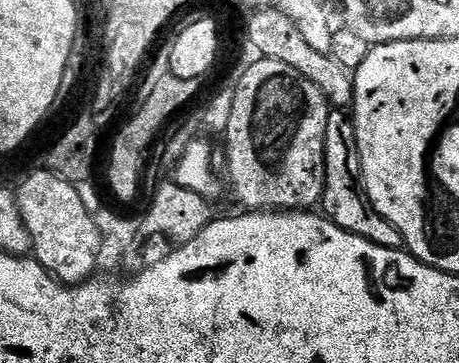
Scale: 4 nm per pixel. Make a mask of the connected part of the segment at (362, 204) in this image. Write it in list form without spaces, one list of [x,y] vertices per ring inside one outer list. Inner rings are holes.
[[[343,111],[328,112],[325,127],[325,191],[321,202],[322,216],[361,239],[369,239],[369,243],[377,243],[386,249],[403,249],[401,231],[397,231],[397,227],[393,227],[389,219],[385,219],[373,208],[364,190],[360,173],[361,155],[355,138],[354,120]]]

